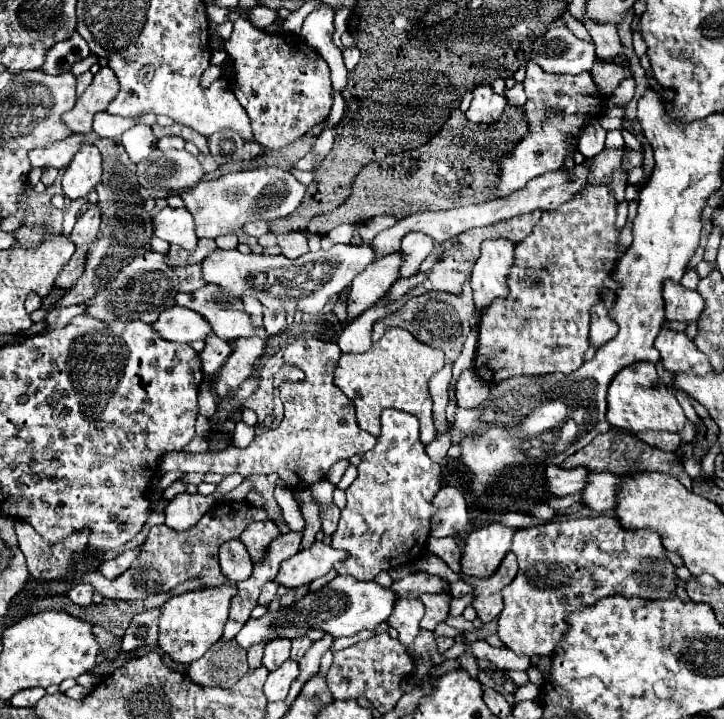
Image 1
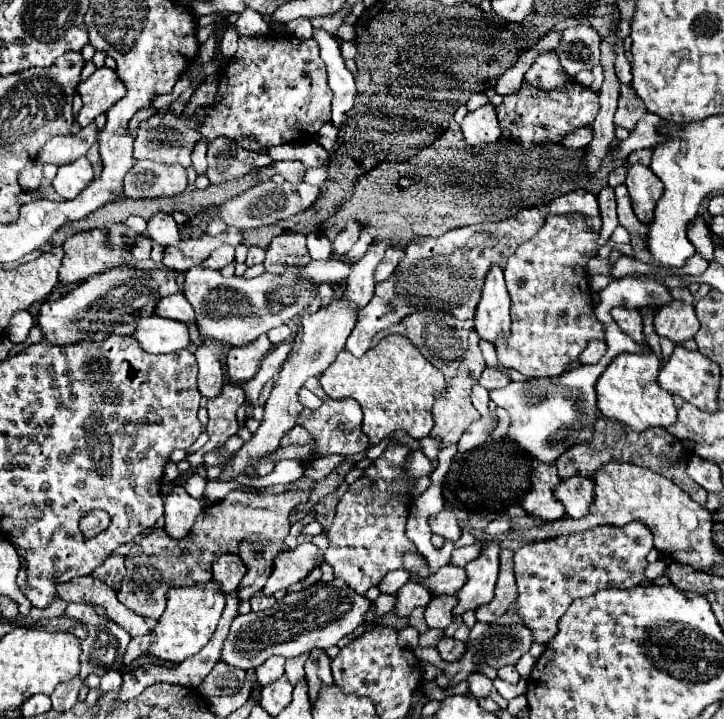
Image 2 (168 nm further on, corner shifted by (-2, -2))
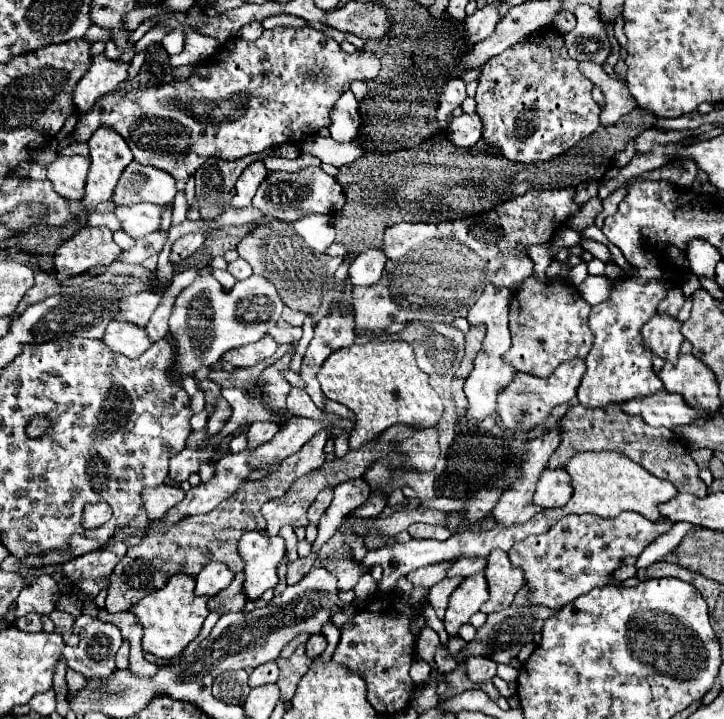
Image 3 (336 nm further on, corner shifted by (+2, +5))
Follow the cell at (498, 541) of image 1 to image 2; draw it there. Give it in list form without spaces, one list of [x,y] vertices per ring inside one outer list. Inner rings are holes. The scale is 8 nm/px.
[[[488,542],[480,548],[480,556],[464,566],[468,580],[460,592],[456,592],[458,604],[454,608],[454,616],[464,614],[466,610],[476,610],[492,600],[498,578],[498,552],[500,544]]]

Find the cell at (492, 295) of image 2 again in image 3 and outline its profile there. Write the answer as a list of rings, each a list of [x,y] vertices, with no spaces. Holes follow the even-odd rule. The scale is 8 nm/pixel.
[[[488,285],[484,289],[484,293],[480,295],[480,299],[468,311],[468,317],[466,319],[470,321],[470,325],[480,325],[480,323],[486,325],[486,337],[484,337],[482,349],[478,351],[478,355],[474,359],[474,369],[472,369],[472,373],[466,379],[466,385],[464,385],[464,393],[466,393],[468,405],[466,405],[464,417],[458,419],[458,423],[460,421],[466,421],[466,425],[460,427],[460,433],[478,429],[478,425],[488,415],[494,415],[496,413],[496,397],[498,397],[500,391],[504,391],[508,387],[508,383],[512,381],[512,377],[516,373],[516,369],[512,369],[512,365],[508,365],[504,361],[504,353],[510,349],[510,331],[508,331],[508,309],[510,309],[510,301],[512,301],[512,293],[506,287],[496,289],[494,285]]]

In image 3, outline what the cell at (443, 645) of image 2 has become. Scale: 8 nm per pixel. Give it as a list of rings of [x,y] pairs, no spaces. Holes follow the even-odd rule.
[[[438,647],[436,655],[434,655],[434,663],[436,663],[436,667],[438,667],[438,673],[442,673],[442,675],[446,675],[446,673],[450,673],[452,669],[458,667],[458,665],[452,661],[452,657],[448,655],[448,649],[444,649],[444,647]]]

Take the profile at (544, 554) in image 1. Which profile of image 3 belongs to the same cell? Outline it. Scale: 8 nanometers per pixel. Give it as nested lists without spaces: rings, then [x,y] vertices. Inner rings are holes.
[[[624,511],[614,519],[604,519],[596,515],[568,515],[560,519],[548,533],[544,535],[532,535],[526,537],[524,541],[516,543],[508,555],[514,567],[520,567],[524,571],[526,583],[530,585],[530,601],[536,605],[546,605],[546,607],[562,607],[570,601],[574,601],[578,595],[584,595],[592,591],[594,587],[604,587],[610,583],[610,575],[614,569],[620,567],[624,555],[640,555],[642,549],[646,549],[656,537],[664,535],[670,529],[670,521],[648,521],[640,513],[634,511]]]

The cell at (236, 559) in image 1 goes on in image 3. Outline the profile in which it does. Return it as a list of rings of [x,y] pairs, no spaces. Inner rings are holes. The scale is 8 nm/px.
[[[212,561],[196,577],[196,595],[214,597],[216,593],[220,593],[222,589],[226,589],[232,583],[232,577],[234,577],[234,573],[226,565]]]

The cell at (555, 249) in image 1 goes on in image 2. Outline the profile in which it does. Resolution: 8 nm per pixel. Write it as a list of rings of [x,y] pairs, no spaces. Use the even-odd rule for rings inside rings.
[[[556,214],[548,216],[544,226],[526,240],[508,260],[504,268],[506,288],[512,298],[512,332],[508,340],[496,342],[498,362],[506,362],[506,368],[522,372],[526,378],[542,378],[542,376],[558,376],[566,372],[582,354],[586,344],[594,338],[604,338],[604,326],[594,316],[592,292],[590,292],[590,276],[588,276],[588,260],[598,256],[600,232],[586,228],[588,216],[580,214]]]

